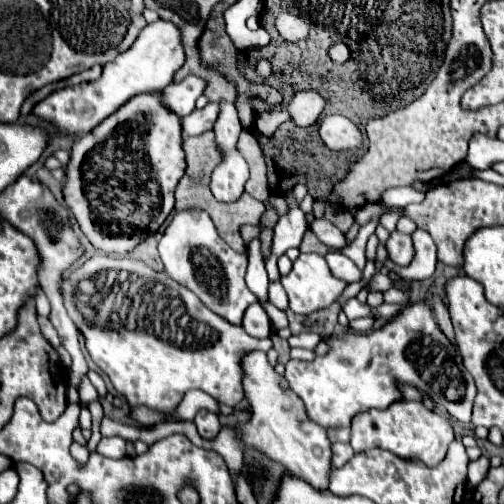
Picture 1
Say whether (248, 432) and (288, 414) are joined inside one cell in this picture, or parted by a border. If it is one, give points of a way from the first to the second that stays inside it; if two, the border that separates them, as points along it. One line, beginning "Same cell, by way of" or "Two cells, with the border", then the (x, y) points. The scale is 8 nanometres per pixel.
Same cell, by way of (265, 413)

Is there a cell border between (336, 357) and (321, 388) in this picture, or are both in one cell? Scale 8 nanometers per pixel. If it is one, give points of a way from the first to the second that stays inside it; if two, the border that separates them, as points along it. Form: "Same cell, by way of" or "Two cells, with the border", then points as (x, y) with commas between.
Same cell, by way of (323, 372)

